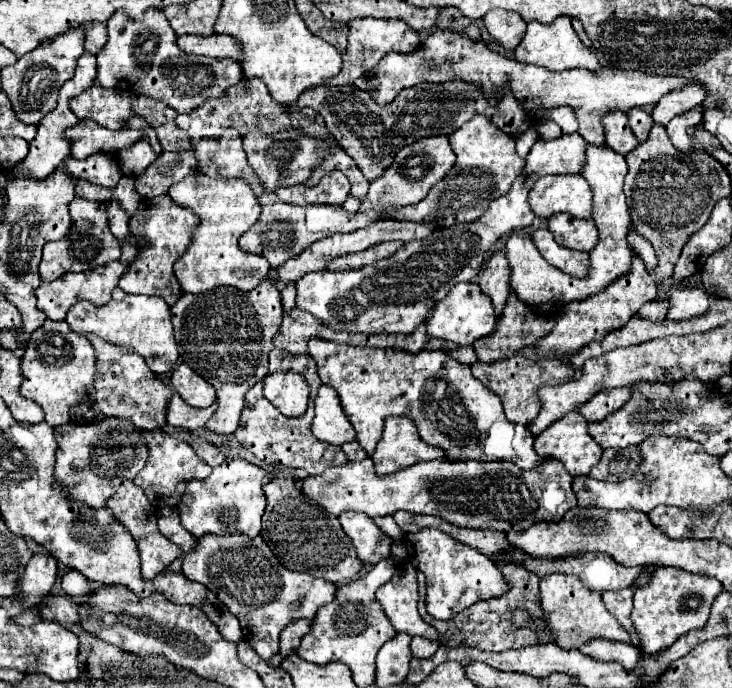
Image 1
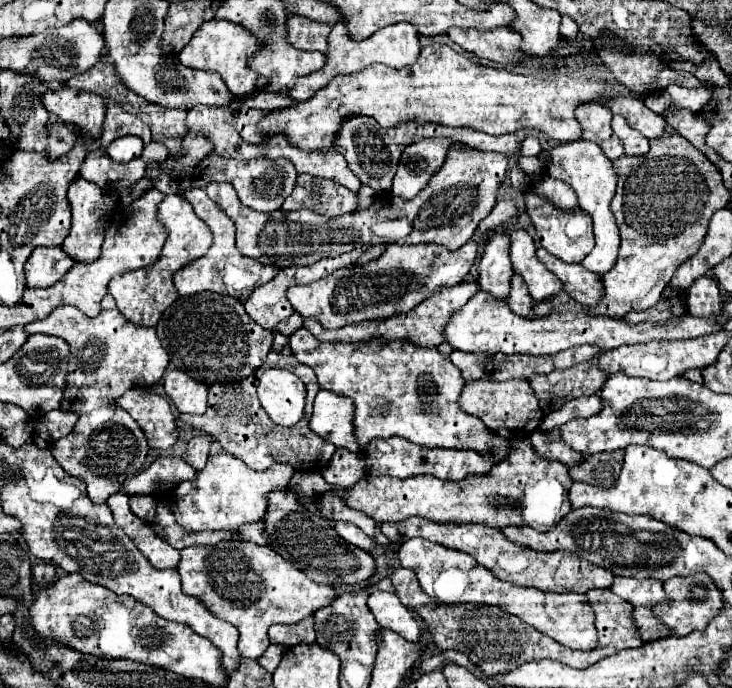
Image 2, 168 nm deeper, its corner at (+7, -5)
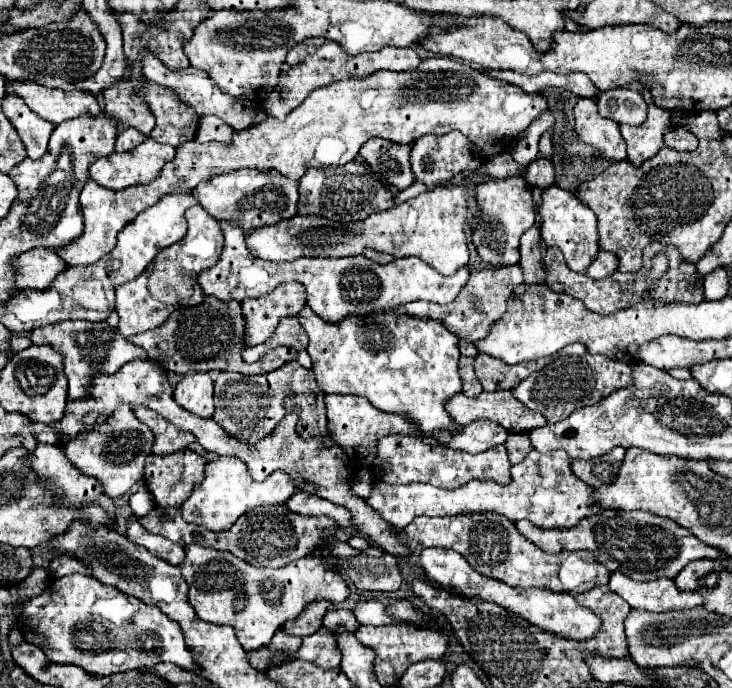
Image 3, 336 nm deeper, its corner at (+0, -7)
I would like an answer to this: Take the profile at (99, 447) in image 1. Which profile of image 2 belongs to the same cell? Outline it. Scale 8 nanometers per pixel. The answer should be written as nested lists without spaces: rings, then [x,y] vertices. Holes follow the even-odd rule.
[[[57,307],[47,319],[25,325],[27,335],[47,333],[69,343],[69,377],[61,409],[75,409],[79,415],[73,433],[51,443],[51,453],[59,465],[87,483],[87,493],[93,503],[105,503],[113,493],[121,491],[125,479],[135,475],[149,453],[147,437],[133,417],[113,405],[115,397],[125,393],[135,379],[157,383],[167,369],[169,355],[161,347],[153,327],[129,325],[117,309],[101,311],[97,317],[87,317],[75,307]]]

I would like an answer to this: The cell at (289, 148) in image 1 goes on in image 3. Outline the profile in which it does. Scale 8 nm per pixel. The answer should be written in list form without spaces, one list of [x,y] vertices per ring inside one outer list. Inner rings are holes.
[[[236,169],[208,177],[192,189],[192,195],[212,217],[228,219],[246,231],[248,227],[262,227],[268,223],[278,223],[280,219],[294,217],[298,203],[298,181],[288,179],[276,171]]]

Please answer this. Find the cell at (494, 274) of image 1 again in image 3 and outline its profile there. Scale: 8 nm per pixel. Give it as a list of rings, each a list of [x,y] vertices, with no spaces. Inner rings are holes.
[[[506,177],[502,181],[486,181],[476,187],[476,197],[478,197],[482,215],[472,221],[474,223],[472,241],[476,245],[480,259],[492,267],[508,267],[508,265],[518,263],[520,237],[536,221],[530,185],[522,177]]]

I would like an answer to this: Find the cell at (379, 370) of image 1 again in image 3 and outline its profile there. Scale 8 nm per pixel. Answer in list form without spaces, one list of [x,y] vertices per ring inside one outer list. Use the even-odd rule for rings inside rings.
[[[308,305],[298,315],[300,325],[306,329],[308,335],[308,355],[312,359],[312,371],[316,375],[316,383],[324,393],[340,393],[340,395],[366,395],[366,399],[384,413],[398,413],[406,415],[412,423],[420,427],[420,433],[426,441],[434,441],[430,435],[434,431],[448,431],[458,433],[462,427],[448,415],[444,409],[452,395],[462,391],[462,379],[458,371],[458,339],[444,329],[440,321],[434,319],[418,319],[406,317],[400,309],[378,311],[364,317],[344,319],[344,323],[330,325],[324,323]]]

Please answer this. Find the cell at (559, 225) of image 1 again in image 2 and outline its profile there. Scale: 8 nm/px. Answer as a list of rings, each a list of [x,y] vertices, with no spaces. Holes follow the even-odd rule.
[[[525,193],[525,207],[533,221],[533,227],[537,231],[541,247],[545,247],[549,253],[559,257],[565,263],[581,263],[585,255],[593,249],[593,221],[589,213],[583,209],[573,209],[573,213],[565,213],[565,209],[557,209],[555,205],[549,205],[543,197],[537,197],[537,193]]]

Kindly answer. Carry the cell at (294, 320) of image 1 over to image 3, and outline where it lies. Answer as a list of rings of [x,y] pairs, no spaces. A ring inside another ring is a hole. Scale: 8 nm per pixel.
[[[510,265],[510,267],[498,267],[498,269],[482,269],[476,271],[472,269],[472,275],[468,279],[468,283],[464,285],[464,291],[460,291],[460,295],[446,305],[438,305],[438,303],[424,303],[424,301],[414,301],[404,305],[404,313],[412,315],[412,317],[424,317],[424,319],[436,319],[442,321],[444,327],[448,331],[452,331],[458,339],[470,339],[472,343],[476,339],[482,339],[482,335],[488,335],[488,327],[500,319],[500,315],[504,313],[506,307],[506,299],[512,293],[512,289],[516,285],[520,285],[522,281],[522,271],[520,265]]]

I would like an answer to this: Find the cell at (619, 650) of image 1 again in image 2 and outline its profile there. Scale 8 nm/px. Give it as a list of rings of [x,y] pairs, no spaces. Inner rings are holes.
[[[409,539],[399,549],[401,567],[413,569],[419,577],[421,589],[447,605],[453,603],[483,603],[483,605],[497,605],[503,611],[519,617],[521,621],[529,623],[531,627],[539,629],[541,633],[557,639],[561,645],[579,651],[591,651],[597,645],[597,631],[595,631],[595,611],[589,605],[587,595],[577,593],[545,593],[535,587],[517,587],[511,583],[503,583],[489,573],[483,565],[477,565],[473,557],[445,549],[437,543],[429,543],[425,539]]]

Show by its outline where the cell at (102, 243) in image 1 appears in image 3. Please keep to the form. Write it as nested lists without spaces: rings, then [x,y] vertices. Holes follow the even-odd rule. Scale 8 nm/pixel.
[[[34,249],[26,255],[20,255],[14,263],[18,275],[18,289],[48,289],[52,281],[66,269],[66,263],[50,249]]]

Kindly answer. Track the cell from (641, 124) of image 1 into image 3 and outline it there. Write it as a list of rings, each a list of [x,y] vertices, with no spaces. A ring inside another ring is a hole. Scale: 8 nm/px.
[[[654,111],[648,115],[648,123],[632,127],[632,125],[620,125],[620,132],[626,145],[628,145],[628,161],[632,165],[642,165],[646,159],[654,157],[660,147],[664,145],[662,135],[666,129],[670,129],[672,121],[662,111]]]

